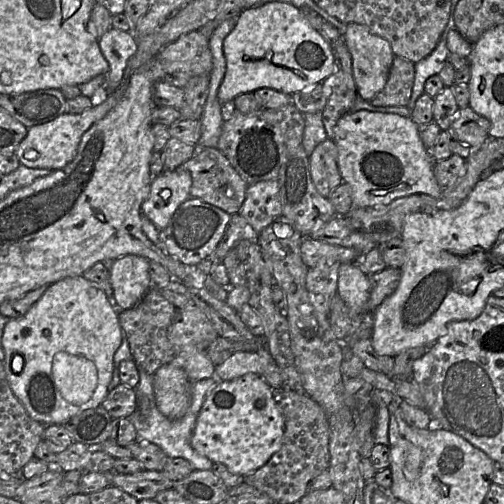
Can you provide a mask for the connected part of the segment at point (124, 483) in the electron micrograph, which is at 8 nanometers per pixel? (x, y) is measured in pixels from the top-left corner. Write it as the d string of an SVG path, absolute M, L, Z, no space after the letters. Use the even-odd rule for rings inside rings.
M142 470L133 474L111 471L106 474L109 475L110 486L120 488L139 501L154 499L159 492L172 489L175 485L175 482L167 478L162 471Z

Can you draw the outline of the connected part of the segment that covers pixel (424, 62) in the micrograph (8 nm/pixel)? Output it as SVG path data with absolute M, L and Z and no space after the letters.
M444 31L435 49L425 58L414 64L415 77L411 98L407 108L412 110L416 100L424 93L424 83L428 77L438 75L451 54L446 45L449 31Z

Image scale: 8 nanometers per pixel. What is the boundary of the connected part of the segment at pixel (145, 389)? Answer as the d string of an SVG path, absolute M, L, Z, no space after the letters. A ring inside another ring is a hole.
M143 370L138 371L140 380L135 388L138 408L134 414L127 417L136 429L136 441L139 444L152 443L159 446L169 458L186 459L192 464L194 470L212 471L214 462L195 451L190 444L190 438L206 395L215 385L217 385L215 380L213 378L207 378L192 382L191 402L188 411L182 418L170 420L157 408L152 375L144 372Z

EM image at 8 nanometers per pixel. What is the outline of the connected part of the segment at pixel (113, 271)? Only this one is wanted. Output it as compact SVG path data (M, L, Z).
M129 254L108 263L113 299L123 310L136 306L151 288L149 262Z

